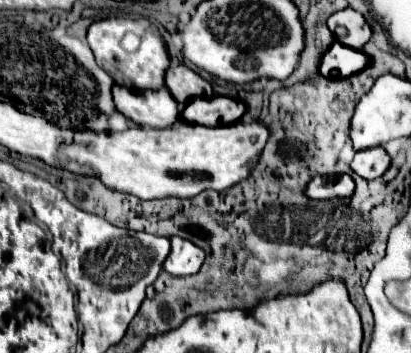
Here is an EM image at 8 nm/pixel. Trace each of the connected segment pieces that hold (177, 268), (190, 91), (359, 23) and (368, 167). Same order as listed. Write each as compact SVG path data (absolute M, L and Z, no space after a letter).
M171 237L171 253L163 265L163 269L171 275L195 275L205 261L205 253L201 247L185 241L181 237Z
M185 65L169 67L165 81L167 81L169 91L173 93L173 97L179 103L187 103L187 101L197 99L197 97L205 97L205 99L213 97L211 83L205 81L199 73L195 73L193 69L189 69Z
M351 7L331 15L327 19L327 25L329 25L331 33L337 37L337 41L341 41L343 45L353 47L353 49L361 49L373 35L365 17Z
M373 147L373 149L357 151L351 161L351 169L363 179L377 179L387 171L389 163L391 157L387 155L387 151L381 147Z

